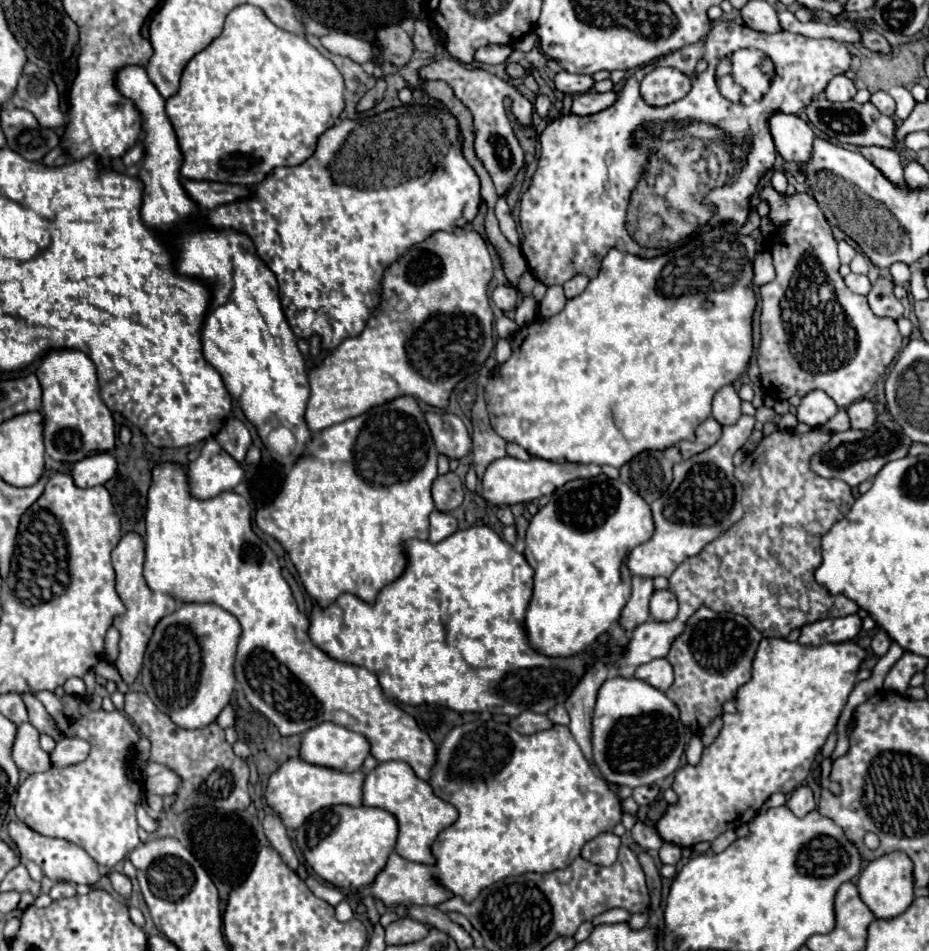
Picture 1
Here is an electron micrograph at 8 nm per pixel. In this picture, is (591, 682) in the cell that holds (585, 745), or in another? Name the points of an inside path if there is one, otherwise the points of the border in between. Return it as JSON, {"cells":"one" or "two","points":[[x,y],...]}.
{"cells":"one","points":[[586,714]]}

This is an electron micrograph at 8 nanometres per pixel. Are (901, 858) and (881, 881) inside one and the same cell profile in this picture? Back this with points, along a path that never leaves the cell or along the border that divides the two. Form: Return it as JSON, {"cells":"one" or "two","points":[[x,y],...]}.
{"cells":"one","points":[[895,871]]}

